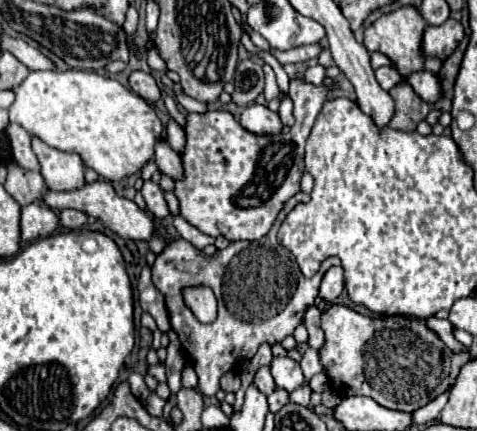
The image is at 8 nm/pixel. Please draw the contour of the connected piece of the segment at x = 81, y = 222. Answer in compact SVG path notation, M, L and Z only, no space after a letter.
M66 209L66 211L60 211L60 223L66 225L66 229L80 229L86 225L86 215L82 211L76 211L76 209Z

